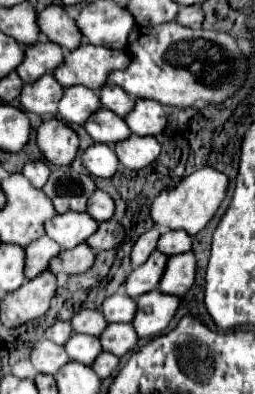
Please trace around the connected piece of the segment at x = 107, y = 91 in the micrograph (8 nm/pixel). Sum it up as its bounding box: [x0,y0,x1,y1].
[100,83,134,117]

